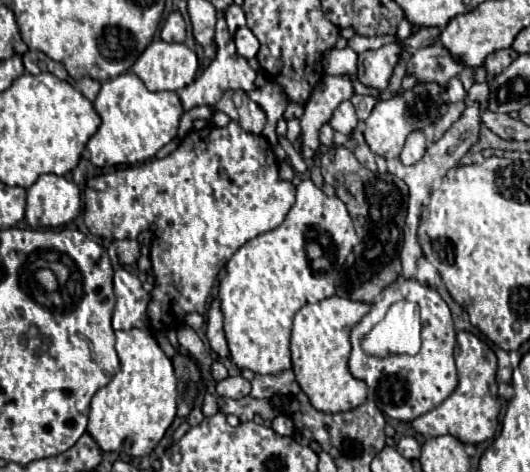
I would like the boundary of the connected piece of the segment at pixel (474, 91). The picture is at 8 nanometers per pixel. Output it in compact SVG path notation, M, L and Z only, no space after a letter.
M473 84L467 92L467 98L471 102L487 102L489 96L489 84Z

